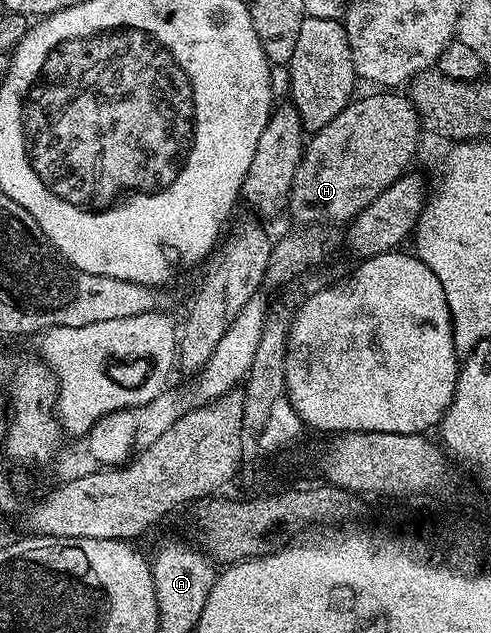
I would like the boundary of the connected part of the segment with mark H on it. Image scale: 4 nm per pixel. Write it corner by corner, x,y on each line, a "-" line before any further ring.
378,89
375,95
355,97
350,104
324,129
313,132
309,136
302,152
302,160
296,169
296,177
292,181
292,193
290,194
289,214
294,214
295,224
298,225
322,225
318,223
342,223
349,224
363,209
372,205
384,189
393,185
401,175
407,174
410,162
418,151
418,134
423,134
422,120
418,117
418,111
405,94
394,89

